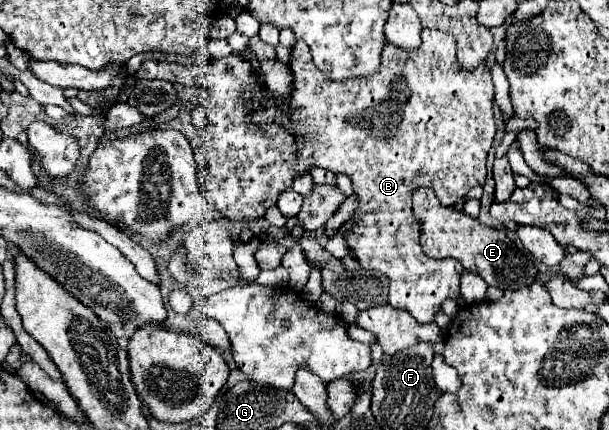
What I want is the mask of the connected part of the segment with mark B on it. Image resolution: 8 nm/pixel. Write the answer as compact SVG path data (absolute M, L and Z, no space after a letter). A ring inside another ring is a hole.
M423 29L421 39L423 43L411 51L385 41L377 73L343 81L333 81L321 73L311 59L309 45L297 39L289 61L293 91L285 99L271 95L255 77L249 61L237 55L213 59L207 65L145 59L135 79L163 79L189 87L197 87L197 81L203 81L203 89L209 93L205 101L209 129L193 126L189 142L200 137L200 146L207 151L207 174L201 176L199 170L197 172L202 191L215 205L217 213L229 221L253 221L263 217L265 211L277 203L281 191L289 189L295 177L307 175L313 167L347 175L359 201L353 213L355 225L345 231L351 255L363 269L381 271L389 279L389 305L409 311L419 323L429 323L447 297L459 297L463 265L453 259L431 259L423 253L417 237L417 221L411 213L411 195L419 187L429 187L441 205L453 207L471 187L485 185L487 151L495 137L495 89L487 63L481 63L473 71L459 65L455 57L455 37L451 33Z

